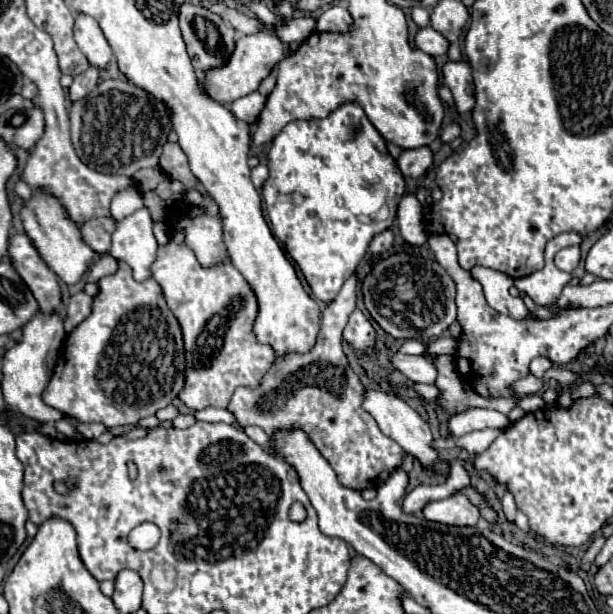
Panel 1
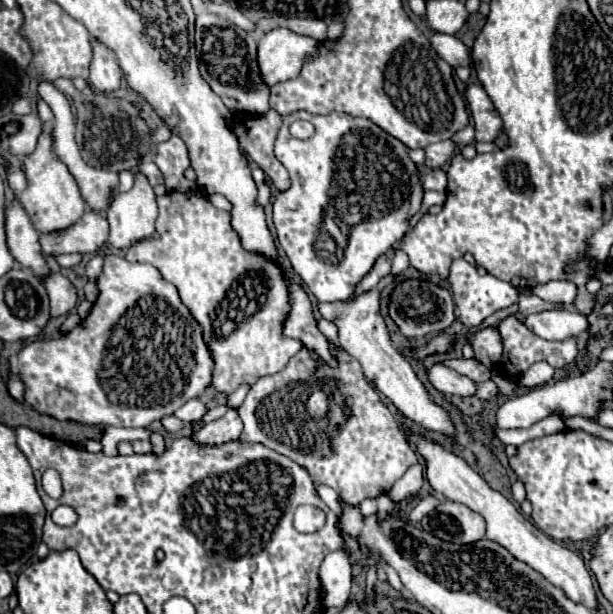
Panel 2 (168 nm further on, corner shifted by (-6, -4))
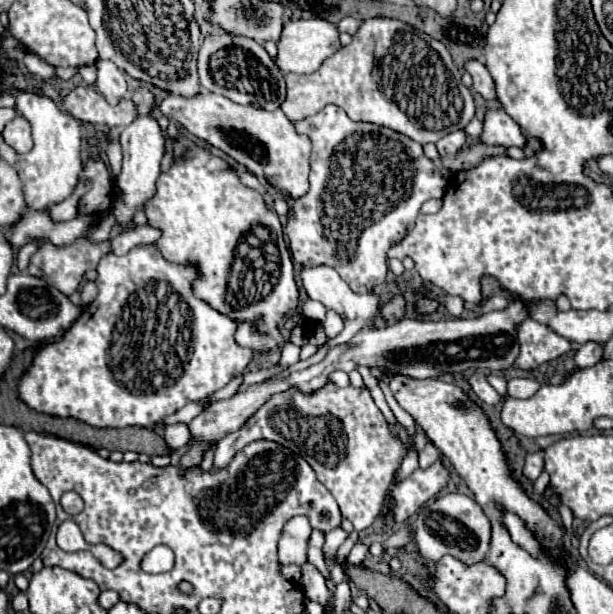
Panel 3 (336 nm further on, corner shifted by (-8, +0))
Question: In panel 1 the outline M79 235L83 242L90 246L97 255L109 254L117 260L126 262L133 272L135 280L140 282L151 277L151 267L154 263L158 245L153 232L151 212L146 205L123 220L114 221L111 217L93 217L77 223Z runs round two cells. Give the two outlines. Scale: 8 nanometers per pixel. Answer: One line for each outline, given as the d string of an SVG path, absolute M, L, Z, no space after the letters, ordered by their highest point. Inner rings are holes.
M146 205L123 220L115 221L111 246L107 254L126 262L135 280L140 282L151 277L158 245L153 232L151 212Z
M93 217L77 223L79 235L97 255L107 254L115 229L114 218Z

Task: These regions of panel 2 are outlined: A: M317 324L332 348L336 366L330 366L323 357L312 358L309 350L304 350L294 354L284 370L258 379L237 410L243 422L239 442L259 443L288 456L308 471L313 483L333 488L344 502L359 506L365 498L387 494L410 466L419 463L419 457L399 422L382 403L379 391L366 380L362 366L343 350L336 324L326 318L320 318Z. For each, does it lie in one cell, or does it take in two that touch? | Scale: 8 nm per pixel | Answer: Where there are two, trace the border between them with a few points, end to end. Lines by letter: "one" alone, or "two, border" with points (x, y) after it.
A: one

